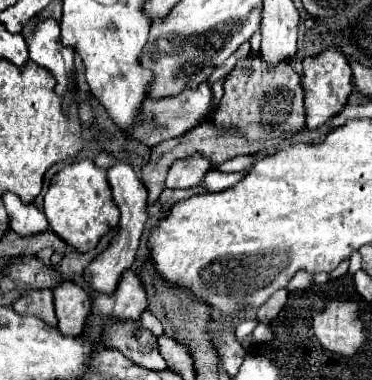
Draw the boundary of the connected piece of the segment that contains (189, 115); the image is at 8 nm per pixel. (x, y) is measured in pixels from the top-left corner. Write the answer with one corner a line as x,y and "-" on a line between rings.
204,81
200,87
196,89
188,89
188,91
182,91
180,95
174,95
174,97
164,97
164,99
148,99
144,103
144,117
132,131
132,137
148,147
164,141
164,139
172,139
172,137
180,137
184,135
186,131
194,129
198,123
202,121
210,121
212,115
216,111
216,103
214,103
214,95
212,95
212,87
208,85
208,81

